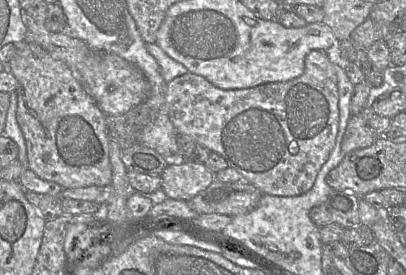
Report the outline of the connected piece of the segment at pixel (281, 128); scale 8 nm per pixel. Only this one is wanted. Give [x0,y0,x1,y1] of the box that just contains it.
[165,50,339,196]

